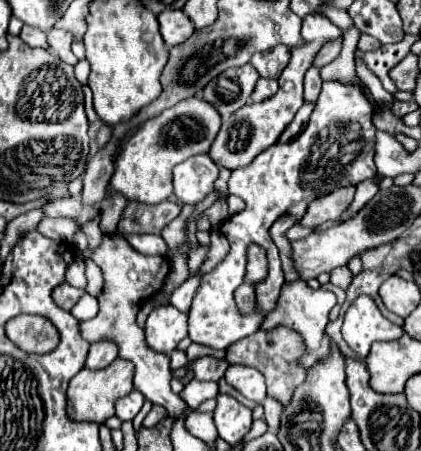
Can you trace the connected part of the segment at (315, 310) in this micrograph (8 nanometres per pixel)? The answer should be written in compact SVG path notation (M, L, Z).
M293 281L293 283L285 283L281 289L281 295L275 303L275 309L269 311L261 323L261 331L273 331L275 327L289 327L293 331L297 331L303 337L305 343L305 353L311 353L319 347L325 327L329 323L329 311L335 307L337 299L331 291L323 291L323 289L311 289L305 281Z

